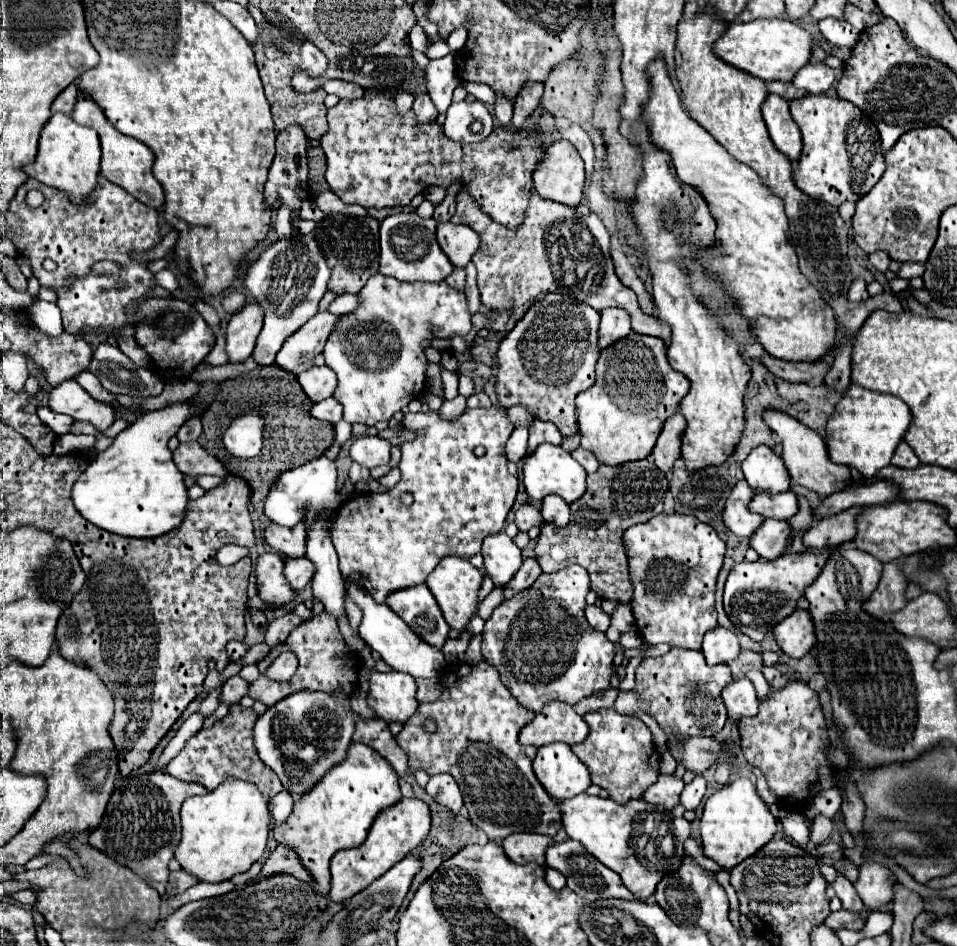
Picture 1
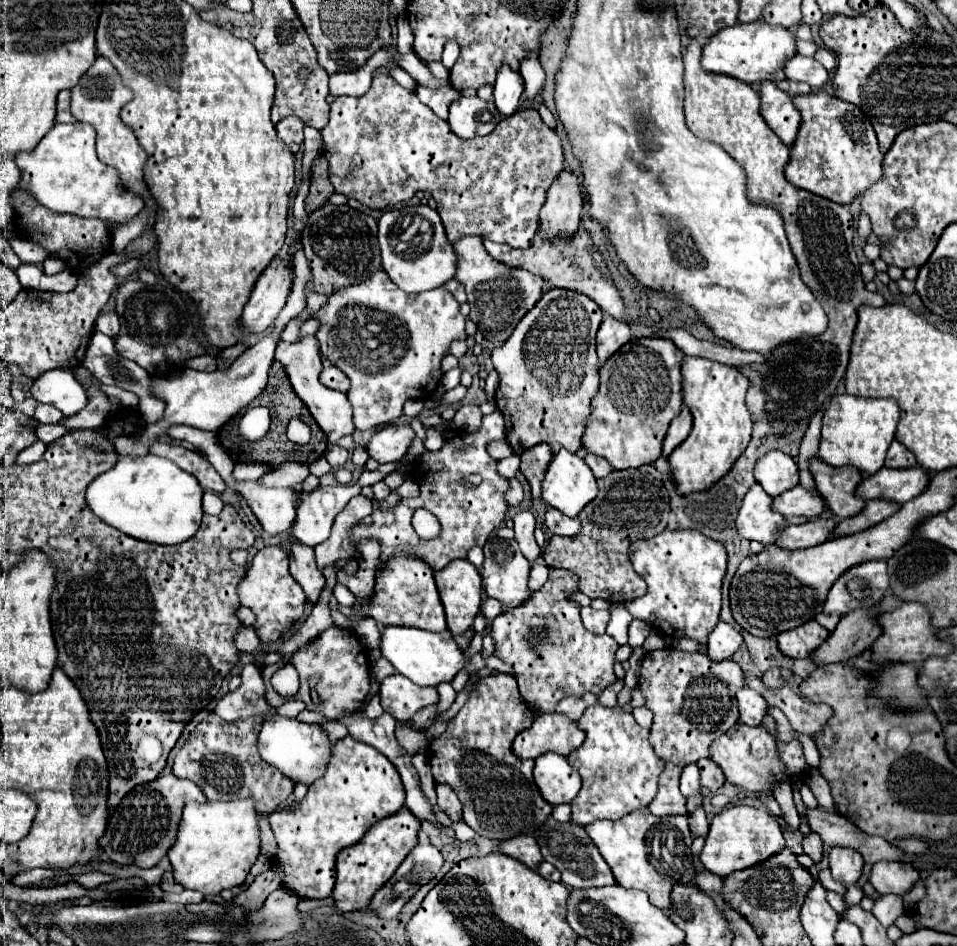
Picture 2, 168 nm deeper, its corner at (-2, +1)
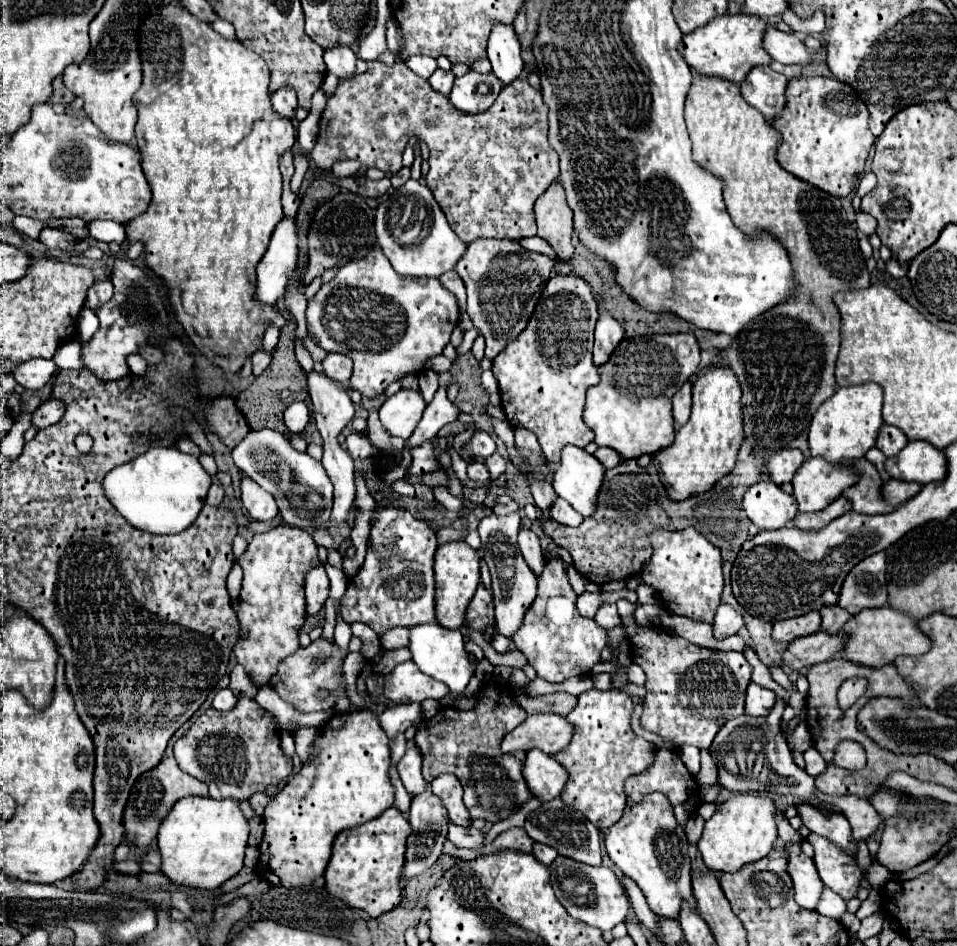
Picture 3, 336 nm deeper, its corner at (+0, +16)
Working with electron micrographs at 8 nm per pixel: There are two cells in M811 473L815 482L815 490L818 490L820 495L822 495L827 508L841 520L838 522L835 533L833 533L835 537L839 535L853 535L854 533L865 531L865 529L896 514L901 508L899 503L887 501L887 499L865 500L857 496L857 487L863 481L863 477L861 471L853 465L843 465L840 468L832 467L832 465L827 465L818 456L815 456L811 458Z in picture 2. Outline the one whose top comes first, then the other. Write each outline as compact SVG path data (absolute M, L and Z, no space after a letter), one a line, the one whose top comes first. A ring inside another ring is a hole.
M815 456L811 458L811 473L815 490L819 491L827 508L840 520L854 517L866 507L867 500L856 495L863 477L853 465L832 467Z
M887 499L867 500L867 505L861 513L854 515L854 517L848 517L848 519L842 519L838 522L838 526L836 527L835 533L833 533L833 536L853 535L854 533L865 531L865 529L896 514L900 508L901 505L899 505L899 503L887 501Z

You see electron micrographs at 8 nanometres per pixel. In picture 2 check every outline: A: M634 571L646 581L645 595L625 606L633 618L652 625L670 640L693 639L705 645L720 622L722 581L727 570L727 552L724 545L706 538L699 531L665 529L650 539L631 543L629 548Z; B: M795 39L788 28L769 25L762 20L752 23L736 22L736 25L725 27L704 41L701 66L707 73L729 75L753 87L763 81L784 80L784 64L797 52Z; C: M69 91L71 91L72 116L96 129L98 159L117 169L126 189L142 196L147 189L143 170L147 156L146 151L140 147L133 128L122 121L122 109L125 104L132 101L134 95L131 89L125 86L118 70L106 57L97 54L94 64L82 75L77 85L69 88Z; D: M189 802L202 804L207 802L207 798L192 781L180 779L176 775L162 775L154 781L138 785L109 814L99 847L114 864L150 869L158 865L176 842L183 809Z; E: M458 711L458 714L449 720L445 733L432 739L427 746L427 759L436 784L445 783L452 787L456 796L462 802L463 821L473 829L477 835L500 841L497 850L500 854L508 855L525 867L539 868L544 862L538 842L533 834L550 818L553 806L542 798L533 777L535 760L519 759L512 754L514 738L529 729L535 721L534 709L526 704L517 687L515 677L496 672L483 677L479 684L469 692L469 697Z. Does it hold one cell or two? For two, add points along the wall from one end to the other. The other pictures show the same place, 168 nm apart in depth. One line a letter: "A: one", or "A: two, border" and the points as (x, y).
A: one
B: one
C: one
D: one
E: two, border (532, 836), (520, 834), (500, 842)

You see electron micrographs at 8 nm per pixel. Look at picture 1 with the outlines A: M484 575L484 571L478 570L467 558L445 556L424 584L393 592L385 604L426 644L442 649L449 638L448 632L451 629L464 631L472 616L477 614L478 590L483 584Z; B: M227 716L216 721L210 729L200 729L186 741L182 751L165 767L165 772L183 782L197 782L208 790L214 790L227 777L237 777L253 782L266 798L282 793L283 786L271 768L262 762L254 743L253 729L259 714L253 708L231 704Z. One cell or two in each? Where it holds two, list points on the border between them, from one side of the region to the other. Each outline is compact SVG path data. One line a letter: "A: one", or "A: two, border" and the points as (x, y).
A: two, border (425, 583), (443, 618), (451, 628)
B: one

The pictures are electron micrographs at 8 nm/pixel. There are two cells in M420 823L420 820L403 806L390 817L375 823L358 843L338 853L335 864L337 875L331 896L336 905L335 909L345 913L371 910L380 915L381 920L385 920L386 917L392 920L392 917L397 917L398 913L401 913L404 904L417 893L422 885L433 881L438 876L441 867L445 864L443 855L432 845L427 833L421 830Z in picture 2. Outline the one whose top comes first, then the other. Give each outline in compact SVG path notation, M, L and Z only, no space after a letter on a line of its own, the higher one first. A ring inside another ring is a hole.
M401 807L396 813L381 819L368 829L358 843L342 849L336 858L336 880L332 899L339 912L369 910L375 893L394 875L397 867L416 847L421 824L407 807Z
M420 830L417 838L419 841L416 847L410 851L410 854L408 854L406 859L402 861L400 867L397 867L394 875L390 877L389 881L383 885L372 898L369 910L380 915L380 917L382 917L381 920L385 920L386 917L392 920L392 917L397 917L398 913L401 913L404 904L417 893L422 885L433 881L433 879L438 876L439 871L441 871L443 864L445 864L441 851L432 845L432 841L427 833Z

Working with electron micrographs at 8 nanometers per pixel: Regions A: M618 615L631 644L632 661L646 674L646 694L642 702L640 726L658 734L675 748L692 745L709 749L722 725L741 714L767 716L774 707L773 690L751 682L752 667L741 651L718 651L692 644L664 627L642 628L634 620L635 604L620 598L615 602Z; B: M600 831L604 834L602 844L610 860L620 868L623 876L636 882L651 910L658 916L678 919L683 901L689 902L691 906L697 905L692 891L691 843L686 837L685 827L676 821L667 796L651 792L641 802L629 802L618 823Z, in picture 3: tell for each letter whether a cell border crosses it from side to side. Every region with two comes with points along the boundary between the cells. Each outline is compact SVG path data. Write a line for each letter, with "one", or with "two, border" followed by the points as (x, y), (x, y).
A: two, border (750, 681), (747, 684), (744, 696), (745, 713)
B: one

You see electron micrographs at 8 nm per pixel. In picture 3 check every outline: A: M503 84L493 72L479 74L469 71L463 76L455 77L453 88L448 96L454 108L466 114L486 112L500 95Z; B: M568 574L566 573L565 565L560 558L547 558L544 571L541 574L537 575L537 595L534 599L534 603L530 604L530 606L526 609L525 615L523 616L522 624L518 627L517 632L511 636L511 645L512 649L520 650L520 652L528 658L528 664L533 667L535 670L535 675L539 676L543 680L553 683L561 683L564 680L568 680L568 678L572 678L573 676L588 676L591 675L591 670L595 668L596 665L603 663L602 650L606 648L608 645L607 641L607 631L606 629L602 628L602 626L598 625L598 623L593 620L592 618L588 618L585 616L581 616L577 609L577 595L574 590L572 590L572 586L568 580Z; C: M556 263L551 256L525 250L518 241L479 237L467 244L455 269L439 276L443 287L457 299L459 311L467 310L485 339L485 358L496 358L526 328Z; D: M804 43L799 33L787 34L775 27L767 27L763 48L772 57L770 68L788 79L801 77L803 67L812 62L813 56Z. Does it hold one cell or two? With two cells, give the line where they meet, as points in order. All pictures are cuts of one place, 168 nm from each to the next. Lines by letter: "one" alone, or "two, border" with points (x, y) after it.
A: one
B: one
C: two, border (455, 269), (462, 280), (466, 292), (466, 309)
D: two, border (773, 61), (788, 64), (803, 66)

